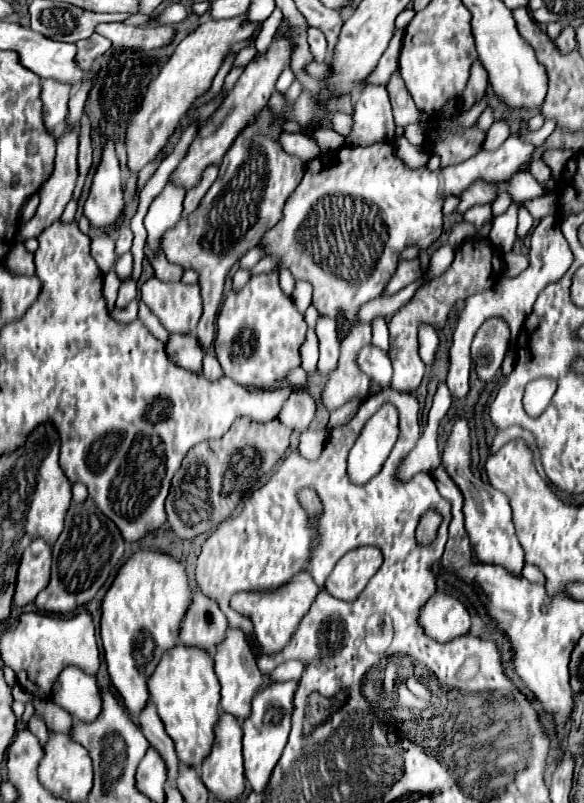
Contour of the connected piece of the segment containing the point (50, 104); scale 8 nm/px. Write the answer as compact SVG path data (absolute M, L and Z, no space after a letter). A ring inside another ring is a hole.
M42 81L42 103L44 103L44 123L48 131L64 125L68 113L70 87L60 81Z

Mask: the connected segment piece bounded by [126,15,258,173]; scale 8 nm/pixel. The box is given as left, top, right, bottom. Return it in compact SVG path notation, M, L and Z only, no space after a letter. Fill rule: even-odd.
M242 17L224 19L224 21L206 21L194 33L190 33L174 51L170 61L162 67L160 75L148 85L148 91L142 99L142 107L128 123L126 129L126 167L132 173L138 173L148 161L154 161L160 149L166 145L168 137L178 127L178 121L186 115L190 105L204 93L210 91L212 79L218 73L226 53L238 53L254 35L258 23L242 25Z

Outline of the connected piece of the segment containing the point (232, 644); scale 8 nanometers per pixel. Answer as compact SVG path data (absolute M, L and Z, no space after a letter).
M230 627L226 631L226 641L222 641L222 645L218 645L216 655L214 655L214 669L222 687L222 709L226 713L232 713L234 717L238 717L240 721L244 721L250 715L250 701L254 697L254 693L258 691L258 687L262 685L262 673L256 665L256 657L252 653L252 647L246 639L246 635L242 633L242 629L234 629Z

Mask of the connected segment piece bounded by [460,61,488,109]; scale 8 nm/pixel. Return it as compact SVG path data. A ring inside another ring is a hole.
M474 61L474 65L472 65L472 69L470 69L468 85L466 85L464 93L462 93L462 103L460 103L460 107L462 107L462 109L470 109L470 105L476 103L478 97L484 95L486 87L488 87L488 73L486 73L486 69L484 69L484 65L482 65L480 61Z

